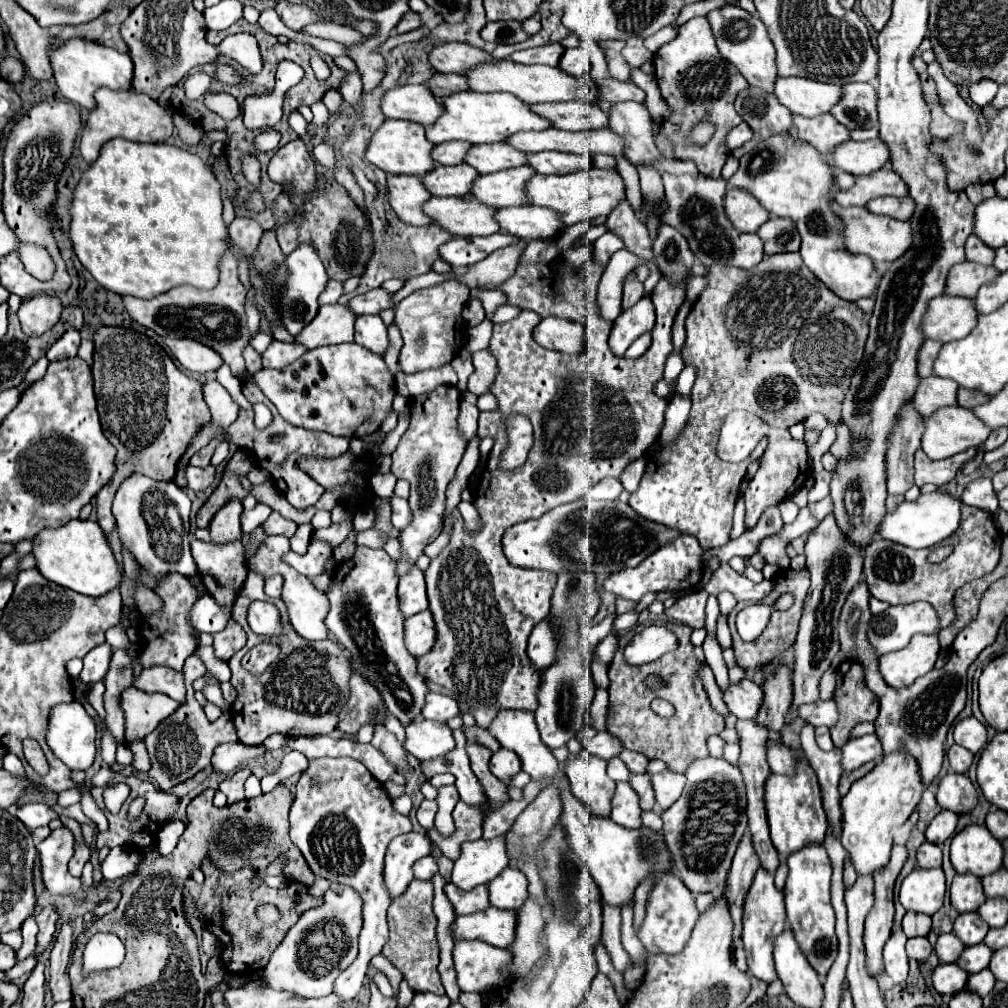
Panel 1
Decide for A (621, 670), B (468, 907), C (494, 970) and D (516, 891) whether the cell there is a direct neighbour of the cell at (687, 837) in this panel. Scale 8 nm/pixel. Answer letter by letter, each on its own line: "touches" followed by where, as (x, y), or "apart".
A: touches (694, 759)
B: apart
C: apart
D: apart

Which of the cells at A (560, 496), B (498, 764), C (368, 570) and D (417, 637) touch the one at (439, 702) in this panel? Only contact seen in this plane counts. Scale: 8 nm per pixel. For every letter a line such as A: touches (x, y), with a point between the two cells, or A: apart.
A: touches (455, 702)
B: apart
C: touches (422, 706)
D: apart

